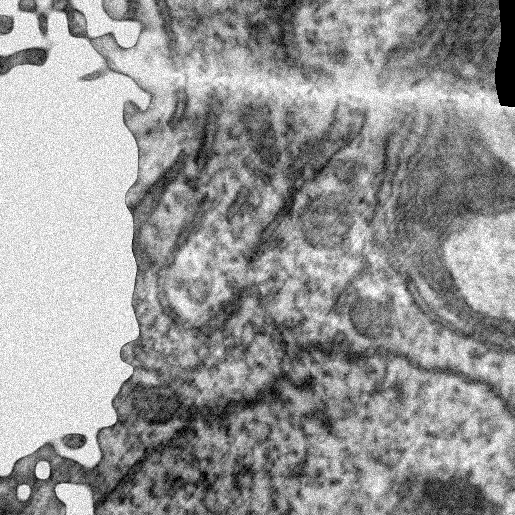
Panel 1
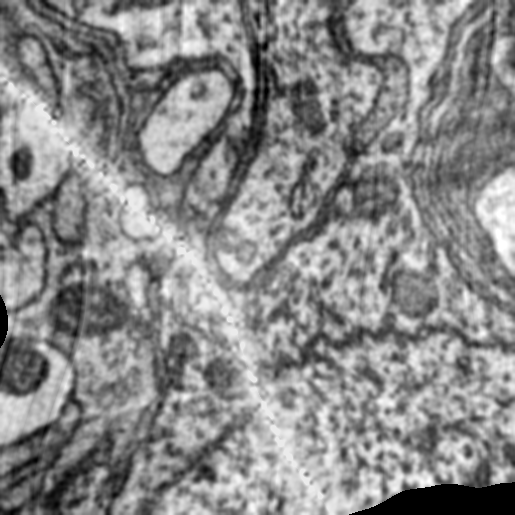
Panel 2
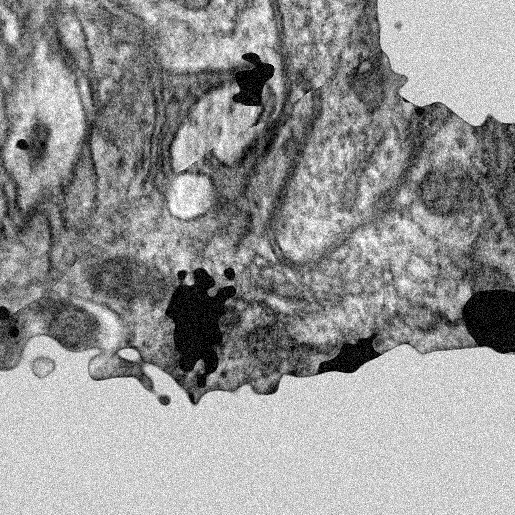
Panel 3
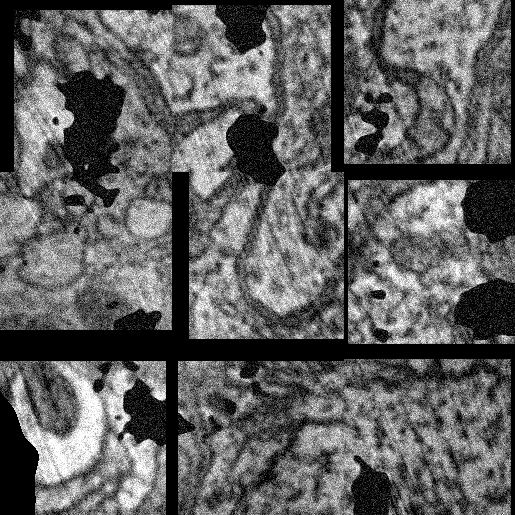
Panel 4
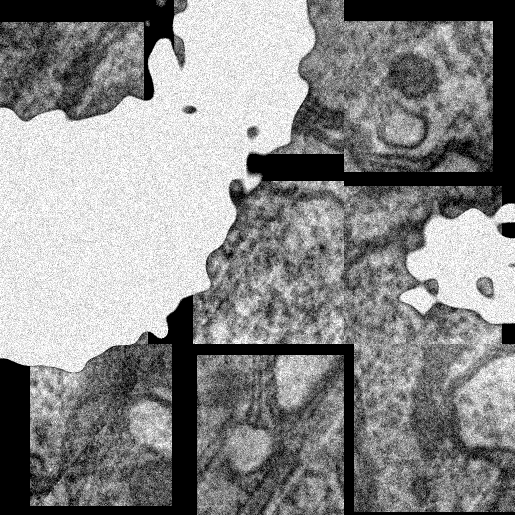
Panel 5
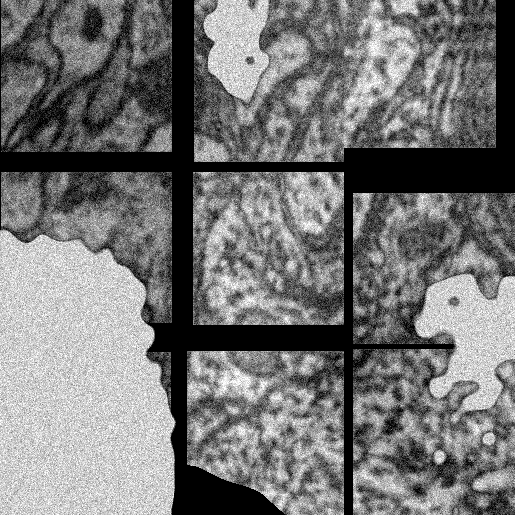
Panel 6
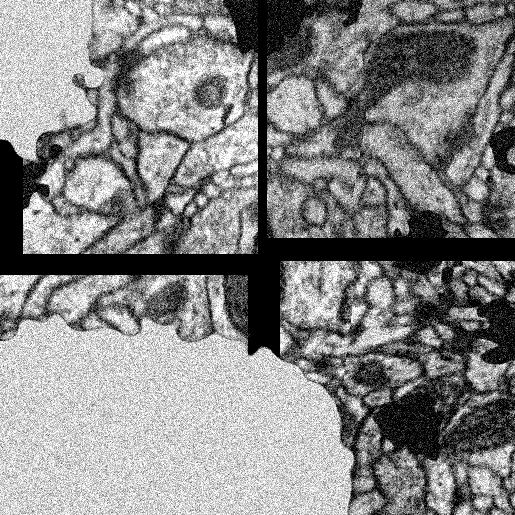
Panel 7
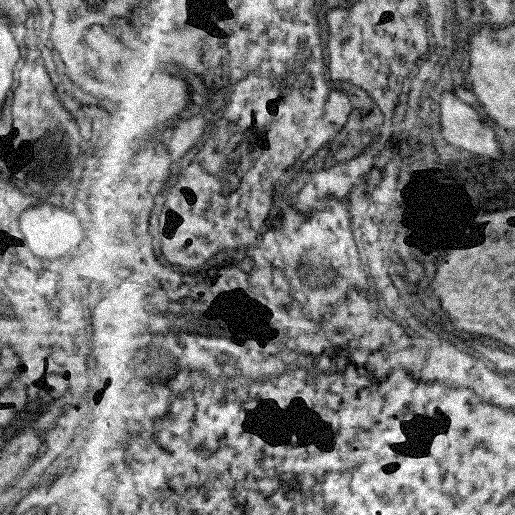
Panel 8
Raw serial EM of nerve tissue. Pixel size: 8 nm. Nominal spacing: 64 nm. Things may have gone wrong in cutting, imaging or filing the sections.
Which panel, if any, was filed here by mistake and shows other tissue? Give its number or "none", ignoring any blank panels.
7

